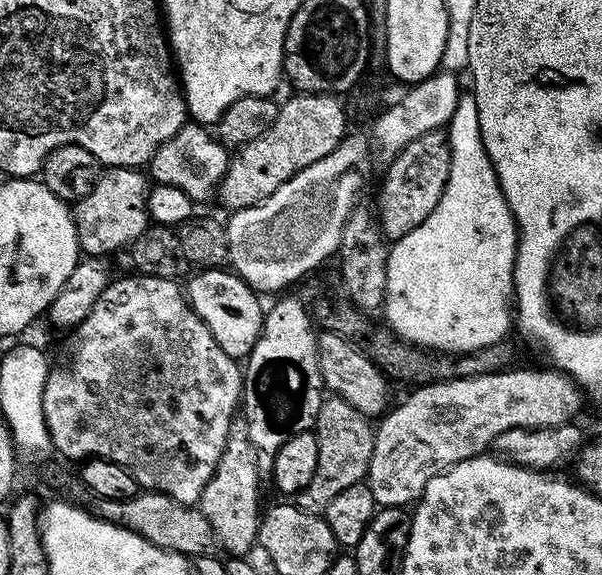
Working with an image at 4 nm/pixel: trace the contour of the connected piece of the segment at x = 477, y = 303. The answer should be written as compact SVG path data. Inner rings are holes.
M461 103L457 107L457 111L453 111L451 124L446 130L445 136L447 145L451 149L451 166L449 167L445 191L441 195L437 207L433 207L433 215L429 215L429 219L425 219L425 223L421 223L421 227L413 227L413 231L409 231L409 235L405 235L401 240L394 242L387 255L387 299L385 302L387 318L385 318L385 321L397 336L403 338L410 345L418 345L424 351L458 355L460 353L472 353L478 349L495 345L508 336L506 333L510 325L512 328L513 298L515 296L515 256L519 246L519 229L515 226L515 217L511 214L509 203L499 186L493 163L485 151L485 143L481 139L477 107L474 103Z

